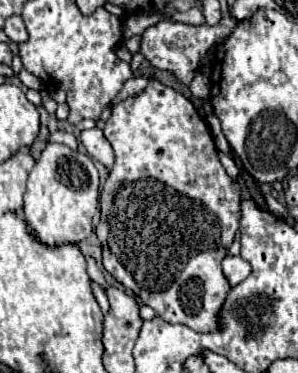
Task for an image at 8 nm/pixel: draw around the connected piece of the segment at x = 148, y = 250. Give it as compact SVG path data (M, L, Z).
M149 80L147 88L137 94L131 96L119 104L113 106L111 110L111 118L105 122L105 138L111 142L113 150L115 150L115 166L103 186L103 192L99 196L99 206L101 206L101 222L97 224L95 232L97 238L101 242L103 248L103 266L105 270L125 288L129 288L143 304L151 306L157 316L161 316L163 320L171 322L171 324L185 324L197 332L215 332L221 328L221 320L219 320L219 312L223 306L223 300L227 298L227 292L231 290L227 278L221 272L221 260L227 256L229 246L235 238L235 232L239 230L239 208L241 208L241 188L235 180L231 180L231 176L225 172L225 168L219 162L217 156L217 148L213 142L213 136L207 128L207 124L201 120L201 116L197 114L195 106L191 100L187 100L181 92L175 92L173 88L157 82L157 80Z

